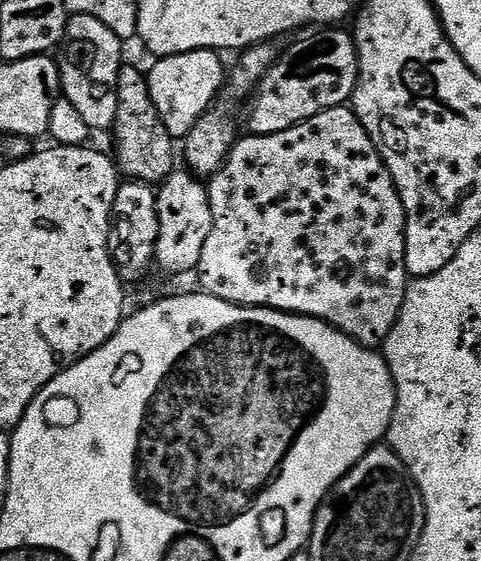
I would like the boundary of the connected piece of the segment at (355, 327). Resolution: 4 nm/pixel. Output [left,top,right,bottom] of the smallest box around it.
[196,105,407,347]

